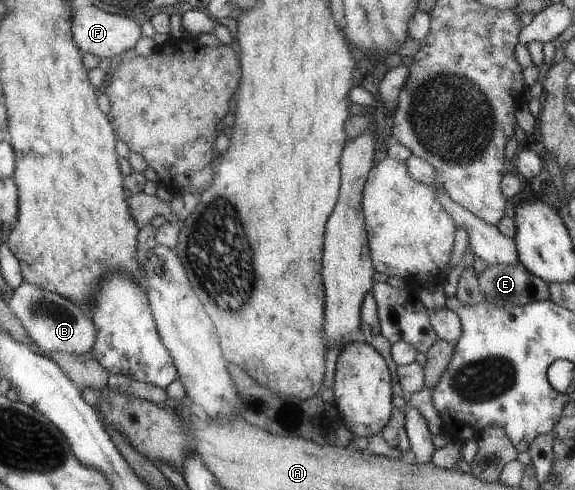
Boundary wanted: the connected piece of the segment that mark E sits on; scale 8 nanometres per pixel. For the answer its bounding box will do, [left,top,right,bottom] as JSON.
[477,263,547,307]

